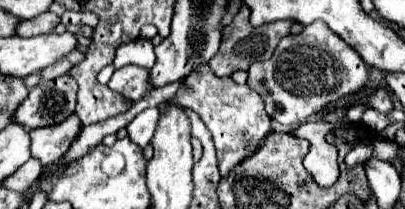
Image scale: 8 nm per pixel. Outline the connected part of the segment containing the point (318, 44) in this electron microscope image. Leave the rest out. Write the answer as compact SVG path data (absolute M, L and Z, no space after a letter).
M315 21L303 27L299 35L287 35L269 61L253 63L247 85L263 97L265 111L273 121L297 127L345 95L365 91L369 85L369 67L325 23Z

